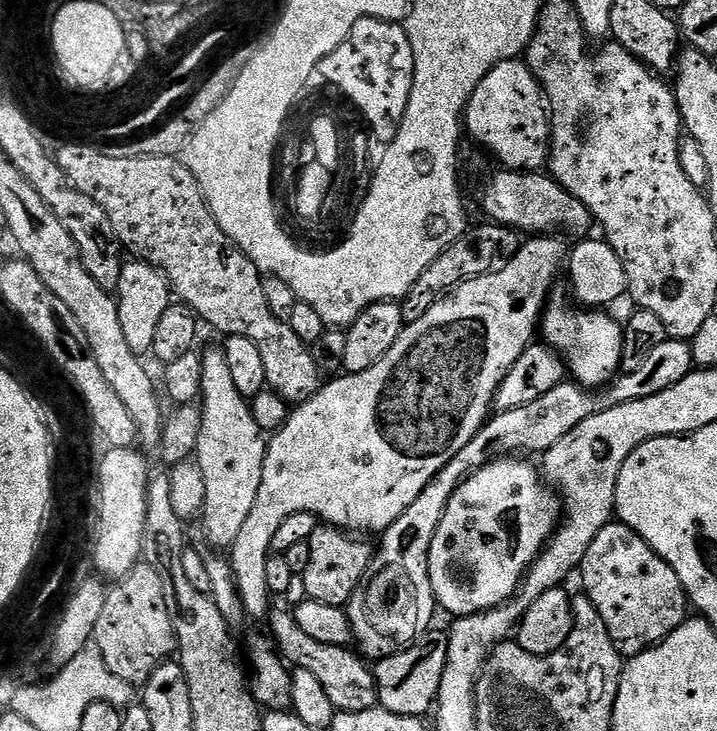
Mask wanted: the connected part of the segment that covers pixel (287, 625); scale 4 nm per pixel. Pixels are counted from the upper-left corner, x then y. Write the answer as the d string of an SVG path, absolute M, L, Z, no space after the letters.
M273 611L270 616L270 621L272 620L270 636L280 655L293 669L301 668L314 674L314 678L318 678L318 682L322 682L322 686L337 712L361 712L377 707L380 695L376 689L373 669L369 665L367 668L363 664L365 661L351 647L318 642L317 639L310 638L298 626L291 611L275 612Z

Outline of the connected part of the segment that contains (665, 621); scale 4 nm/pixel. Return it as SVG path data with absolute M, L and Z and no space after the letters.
M613 522L598 530L598 538L590 542L590 550L580 563L578 576L584 579L583 595L602 614L621 657L631 658L659 644L689 615L690 601L678 574L625 524Z

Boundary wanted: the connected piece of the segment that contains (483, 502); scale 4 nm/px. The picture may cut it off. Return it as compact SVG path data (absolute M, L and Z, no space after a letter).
M501 458L465 478L454 490L430 546L430 582L441 609L453 617L473 616L496 608L516 594L529 566L544 551L562 516L562 501L542 483L541 473L524 458Z

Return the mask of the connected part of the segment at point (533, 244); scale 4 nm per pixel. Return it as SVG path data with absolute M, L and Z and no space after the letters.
M536 234L525 239L521 243L518 254L514 254L510 262L500 264L484 276L462 281L457 288L445 292L440 299L436 300L434 306L430 306L430 310L422 314L422 318L405 323L402 334L398 334L398 342L390 346L390 351L387 352L386 358L382 358L382 362L374 362L370 370L349 372L329 379L332 381L329 384L327 381L306 403L293 407L289 411L284 424L276 429L274 435L267 441L262 466L262 486L258 486L258 499L254 501L254 510L250 510L246 523L242 526L238 538L234 538L230 549L232 573L244 603L244 611L249 617L269 615L270 596L267 591L262 590L262 565L272 552L272 539L274 534L278 534L278 526L282 526L282 522L286 522L290 514L314 514L317 521L333 528L342 528L349 534L368 534L364 532L382 534L391 524L398 522L398 518L402 518L402 513L413 504L414 498L418 498L418 494L426 490L430 478L434 478L434 474L438 474L438 470L442 470L442 466L446 466L446 462L450 462L450 458L454 458L454 454L458 454L458 450L462 450L462 446L466 446L466 442L470 442L470 438L474 438L474 434L478 434L478 430L484 427L493 411L500 383L504 381L514 362L518 362L520 355L533 343L532 335L535 332L537 335L538 325L542 320L542 309L553 291L551 290L552 279L556 276L556 267L560 263L563 265L566 260L566 248L564 250L564 244L559 238L561 239L556 234Z

